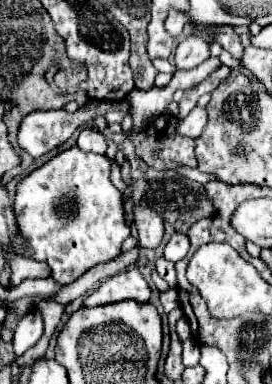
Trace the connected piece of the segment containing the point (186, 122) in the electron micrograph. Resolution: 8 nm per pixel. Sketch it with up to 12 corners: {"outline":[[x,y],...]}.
{"outline":[[195,109],[177,125],[181,137],[201,135],[207,123],[205,109]]}

